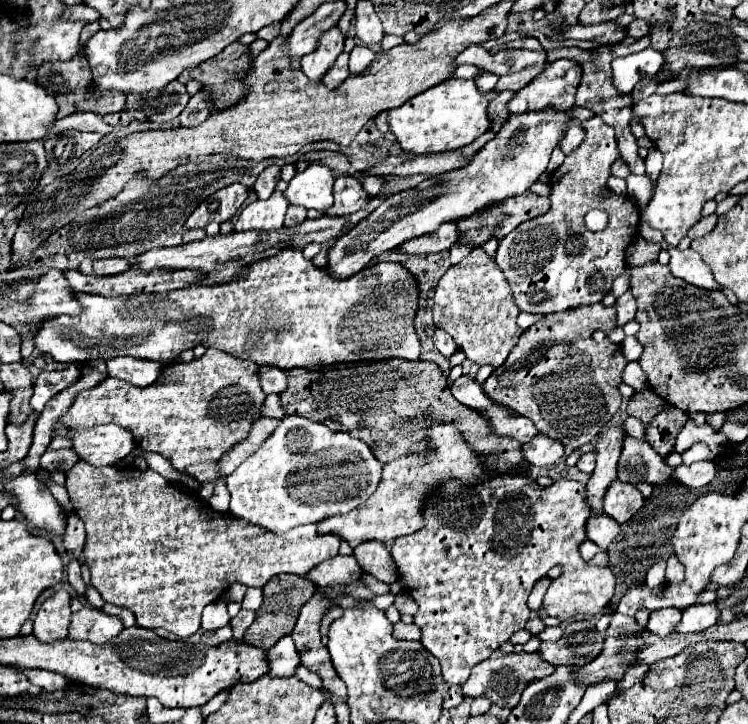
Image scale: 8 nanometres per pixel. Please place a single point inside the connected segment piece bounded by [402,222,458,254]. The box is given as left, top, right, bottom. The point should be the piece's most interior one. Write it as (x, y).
(445, 237)

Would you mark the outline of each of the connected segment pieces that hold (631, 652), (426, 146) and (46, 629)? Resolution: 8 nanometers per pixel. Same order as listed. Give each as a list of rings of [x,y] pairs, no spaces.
[[[636,620],[622,626],[608,626],[602,652],[590,664],[576,670],[574,682],[580,686],[592,686],[602,680],[620,682],[624,678],[624,672],[632,666],[636,654],[644,646],[644,636],[636,636],[634,632],[646,632],[646,628],[640,626]]]
[[[448,78],[448,82],[444,80],[438,86],[432,86],[422,94],[410,98],[402,106],[392,108],[388,112],[388,126],[390,132],[396,136],[398,144],[402,146],[402,150],[408,154],[420,156],[456,150],[470,144],[486,130],[490,130],[486,106],[488,100],[478,92],[474,80]]]
[[[60,590],[48,600],[42,602],[36,620],[34,620],[34,634],[40,640],[56,640],[66,638],[68,622],[70,622],[70,594]]]

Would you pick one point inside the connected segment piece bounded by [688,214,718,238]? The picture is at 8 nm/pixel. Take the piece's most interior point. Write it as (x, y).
(706, 224)

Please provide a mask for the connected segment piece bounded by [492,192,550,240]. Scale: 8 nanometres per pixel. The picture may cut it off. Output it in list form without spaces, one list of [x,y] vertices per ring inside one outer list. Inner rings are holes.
[[[524,192],[524,194],[520,194],[520,196],[512,196],[512,198],[508,198],[508,200],[504,200],[504,202],[498,202],[496,206],[492,206],[492,208],[496,208],[496,210],[500,210],[500,224],[502,226],[496,226],[494,228],[494,236],[500,240],[500,238],[504,238],[508,232],[512,232],[520,222],[526,222],[526,220],[530,220],[530,218],[534,218],[534,216],[540,216],[540,214],[544,214],[546,210],[548,210],[548,206],[550,206],[550,202],[548,202],[548,198],[542,198],[542,196],[536,196],[536,194],[532,194],[532,192]]]

